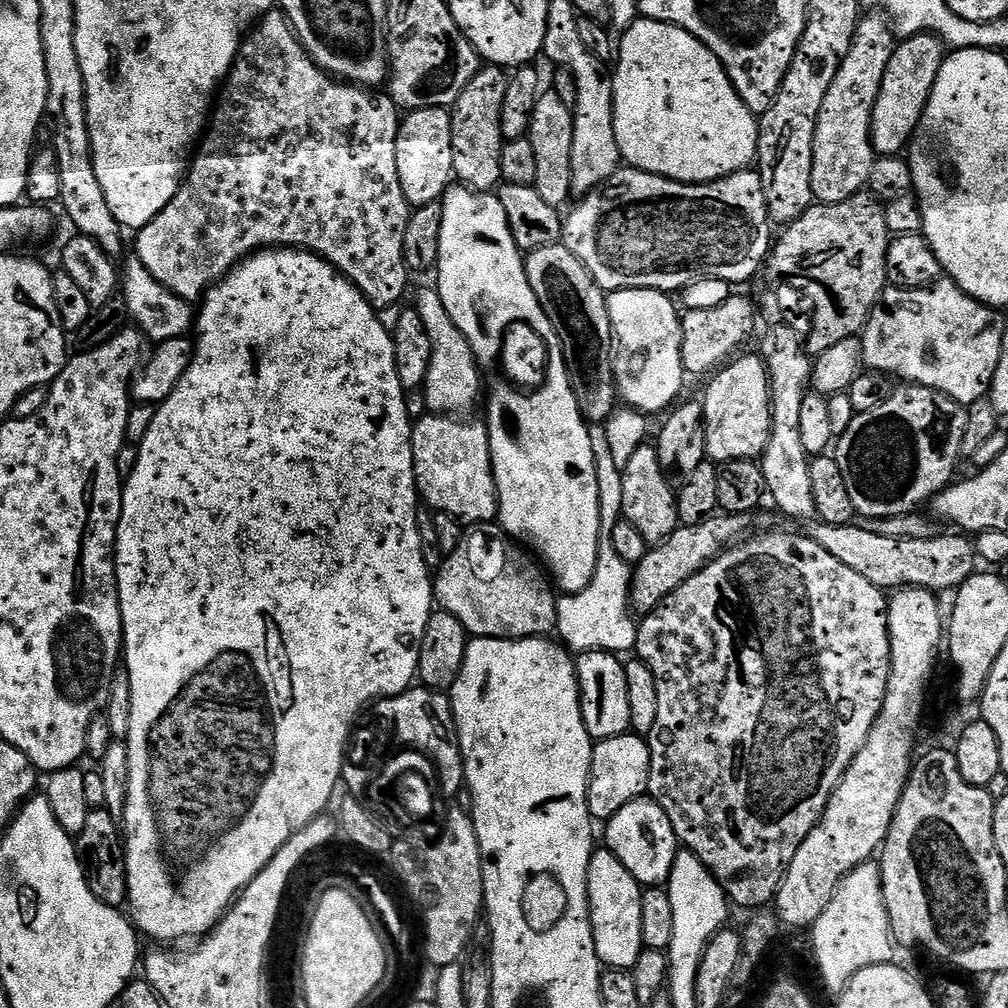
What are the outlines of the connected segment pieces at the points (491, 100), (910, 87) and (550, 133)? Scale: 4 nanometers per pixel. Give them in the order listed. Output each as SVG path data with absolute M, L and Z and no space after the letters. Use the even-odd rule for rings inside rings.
M495 66L481 67L470 78L466 90L456 99L452 114L452 149L454 150L455 179L473 192L491 193L501 183L502 150L506 143L502 134L502 101L506 98L509 73Z
M930 32L901 39L892 51L890 66L882 78L882 90L878 90L878 102L872 111L872 149L877 157L899 157L912 142L912 135L920 125L922 114L928 105L938 70L946 55L946 45Z
M555 90L541 91L534 106L532 125L527 134L534 146L536 172L538 178L534 187L542 194L545 202L550 202L557 210L569 203L568 196L573 195L572 175L570 174L570 150L574 146L574 112L569 104L558 98Z

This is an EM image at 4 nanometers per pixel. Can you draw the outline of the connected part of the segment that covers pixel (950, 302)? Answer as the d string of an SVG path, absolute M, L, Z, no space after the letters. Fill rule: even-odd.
M947 278L938 279L930 288L885 287L858 337L863 367L872 374L883 374L888 378L897 376L900 382L933 388L967 406L975 400L985 399L992 387L994 370L1002 355L1002 338L1006 334L1000 316L997 309L967 296L953 280Z

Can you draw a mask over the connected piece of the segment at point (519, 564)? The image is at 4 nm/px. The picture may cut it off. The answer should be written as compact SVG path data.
M499 523L469 527L464 539L460 541L458 550L447 553L445 560L448 561L441 566L440 573L435 573L434 576L434 596L443 611L449 612L451 616L458 618L458 622L462 622L464 631L469 637L490 640L530 640L548 638L556 632L558 596L553 585L546 579L545 569L523 547L513 543Z

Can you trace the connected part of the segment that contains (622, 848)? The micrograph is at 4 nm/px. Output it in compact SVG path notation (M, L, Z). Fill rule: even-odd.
M651 798L635 800L622 806L614 818L607 820L605 828L608 828L604 832L607 851L616 855L618 862L622 862L622 866L634 874L641 886L667 885L668 875L676 861L678 841L674 826L662 806L658 806Z

